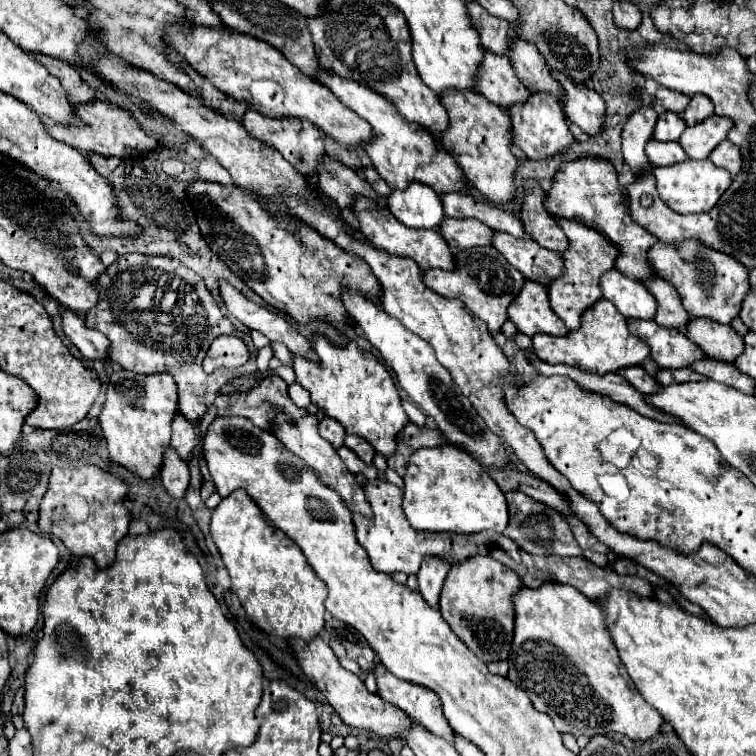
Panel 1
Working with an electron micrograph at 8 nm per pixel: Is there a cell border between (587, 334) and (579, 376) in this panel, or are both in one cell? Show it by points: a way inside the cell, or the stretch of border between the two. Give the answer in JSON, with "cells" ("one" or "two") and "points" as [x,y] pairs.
{"cells":"two","points":[[531,349],[532,353],[535,353],[535,356],[540,361],[546,363],[573,365],[588,372],[599,373],[600,375],[609,372],[617,373]]}

